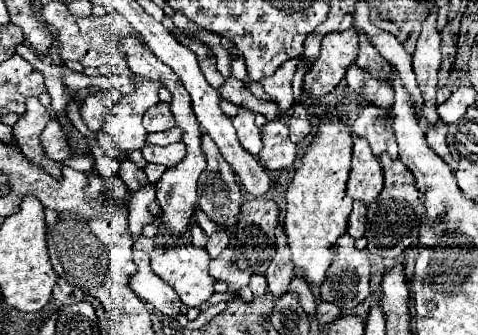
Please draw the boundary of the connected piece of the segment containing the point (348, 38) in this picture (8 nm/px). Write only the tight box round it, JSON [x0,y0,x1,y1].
[303,28,357,96]

